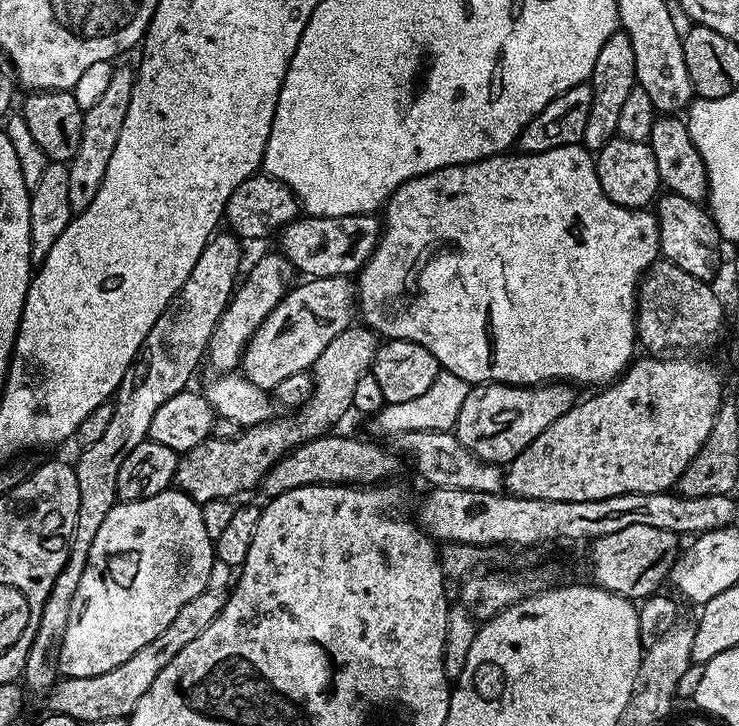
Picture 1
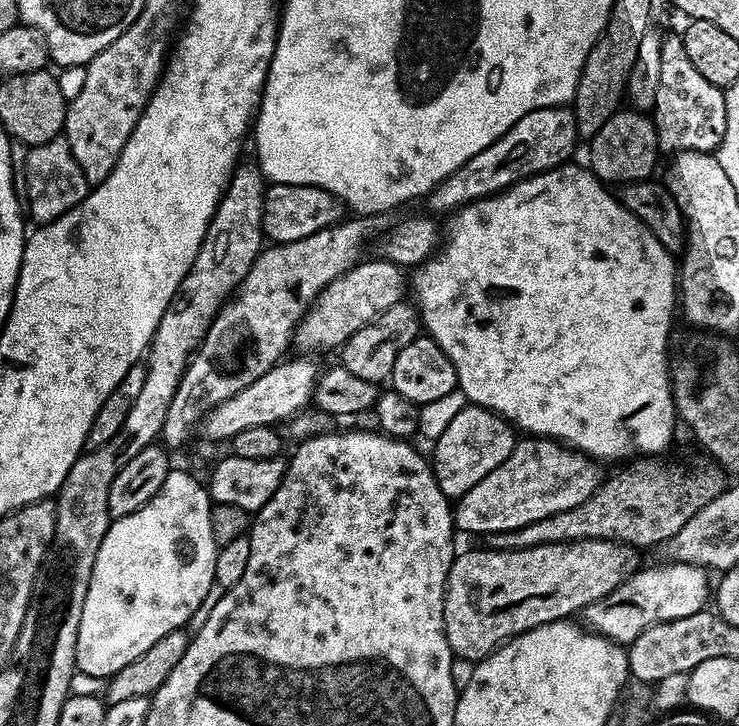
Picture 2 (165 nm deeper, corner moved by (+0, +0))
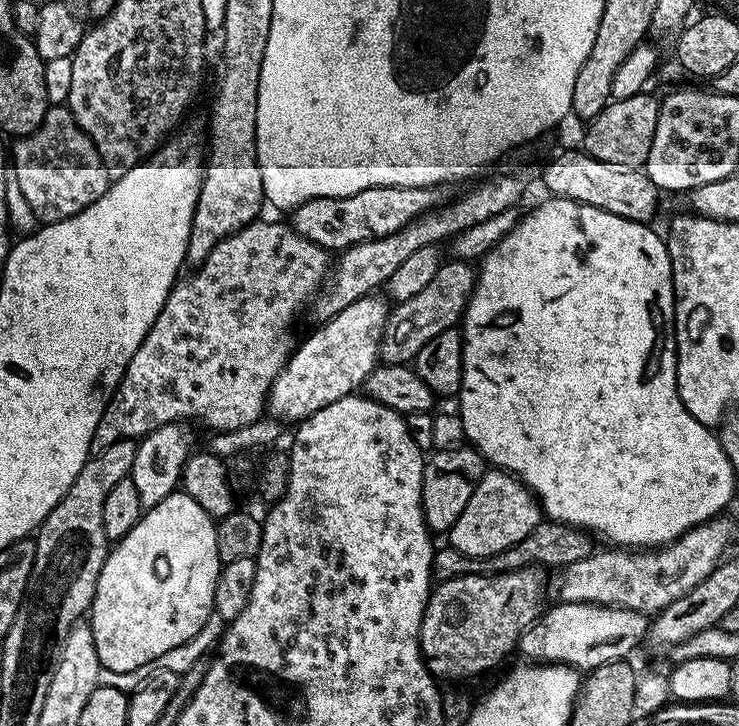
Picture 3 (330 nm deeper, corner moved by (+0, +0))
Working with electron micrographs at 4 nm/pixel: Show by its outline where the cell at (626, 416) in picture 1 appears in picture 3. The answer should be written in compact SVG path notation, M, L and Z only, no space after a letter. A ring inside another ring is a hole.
M488 470L478 482L478 486L474 486L474 494L470 494L470 502L466 502L466 510L458 514L458 522L454 522L454 526L446 533L446 540L451 548L460 552L461 556L493 556L498 554L498 550L506 550L522 542L522 538L526 538L526 534L530 534L530 530L534 530L541 520L540 501L521 480L517 480L510 472Z

